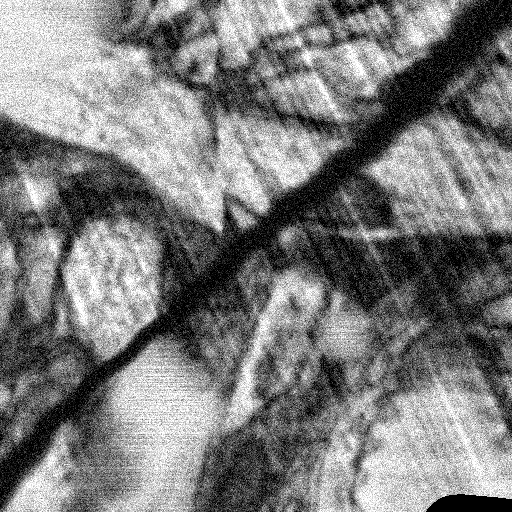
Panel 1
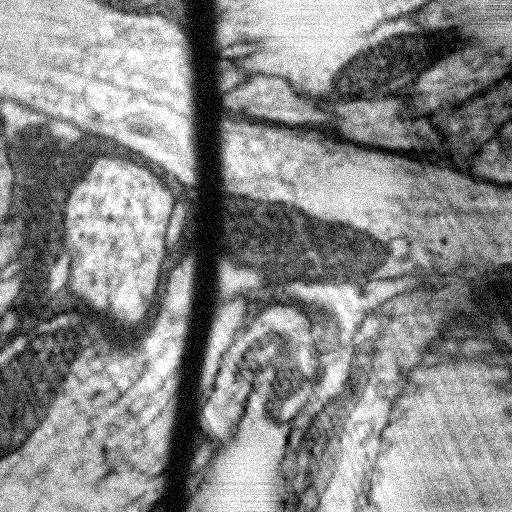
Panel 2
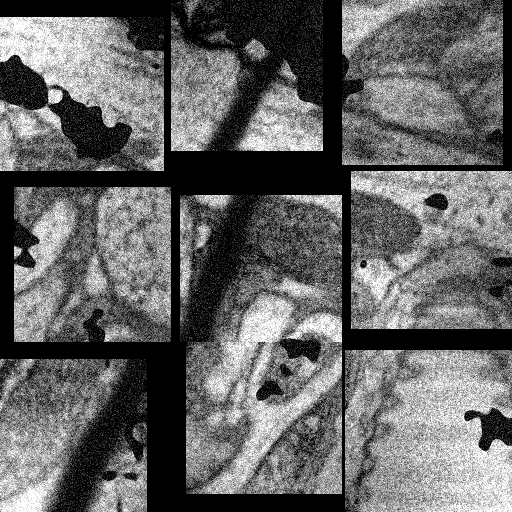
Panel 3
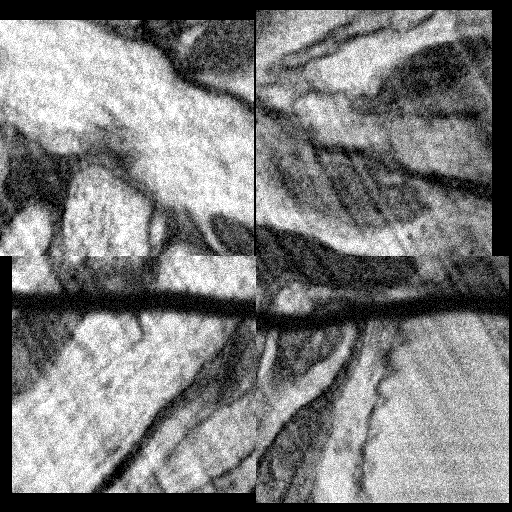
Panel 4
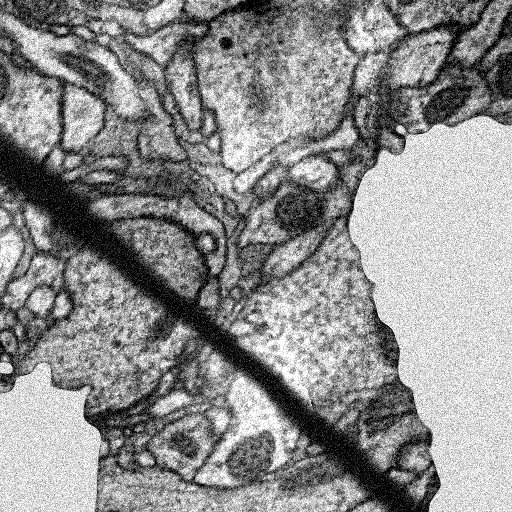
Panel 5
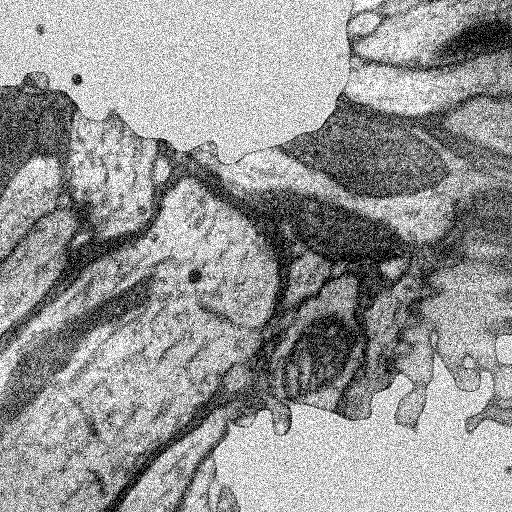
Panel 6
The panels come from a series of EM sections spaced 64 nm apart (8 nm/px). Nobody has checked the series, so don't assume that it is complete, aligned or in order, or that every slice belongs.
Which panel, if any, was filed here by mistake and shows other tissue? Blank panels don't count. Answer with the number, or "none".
5

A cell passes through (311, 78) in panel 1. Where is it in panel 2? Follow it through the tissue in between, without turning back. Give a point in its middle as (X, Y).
(266, 98)

